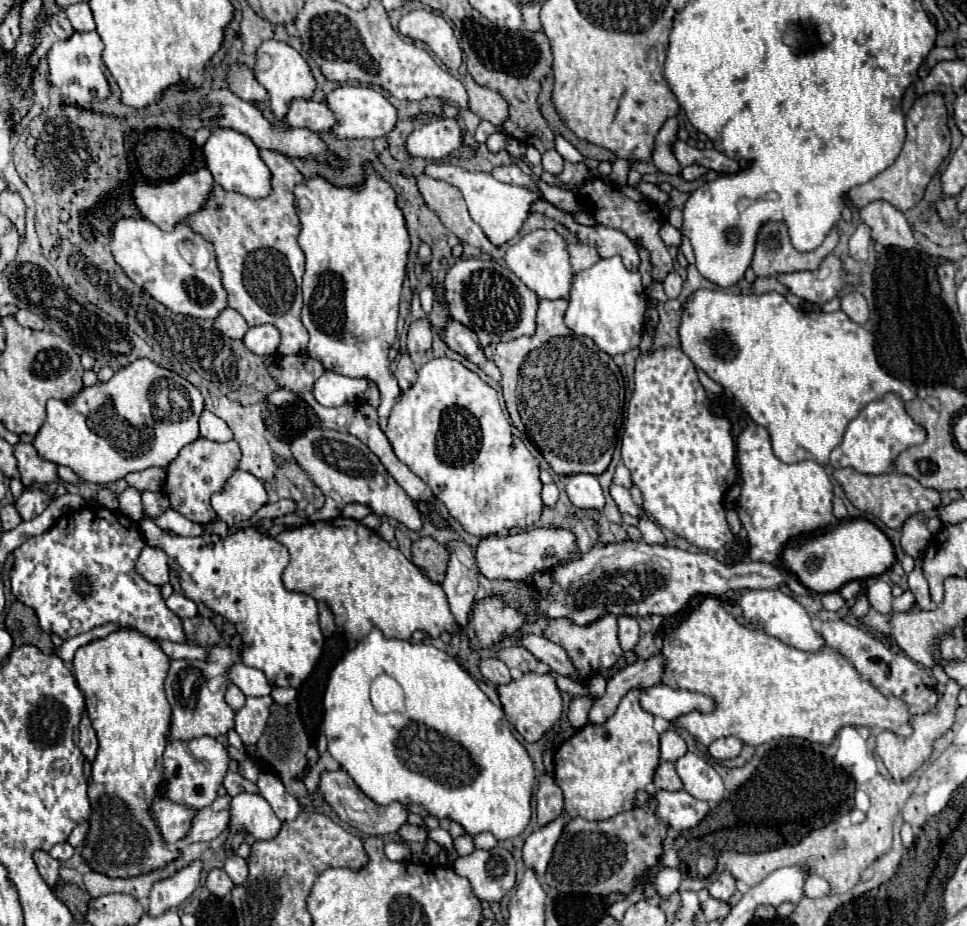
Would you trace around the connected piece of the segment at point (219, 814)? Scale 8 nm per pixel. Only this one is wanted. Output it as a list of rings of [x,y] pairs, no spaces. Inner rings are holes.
[[[230,795],[216,797],[216,801],[196,813],[192,819],[192,831],[188,833],[188,841],[212,841],[220,833],[224,833],[230,825]]]

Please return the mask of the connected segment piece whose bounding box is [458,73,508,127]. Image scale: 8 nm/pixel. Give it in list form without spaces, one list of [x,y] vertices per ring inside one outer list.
[[[458,75],[458,79],[464,83],[468,97],[470,97],[470,109],[484,121],[490,121],[492,125],[500,127],[508,119],[508,103],[504,97],[496,91],[490,91],[486,87],[480,87],[474,83],[474,79],[466,75]]]

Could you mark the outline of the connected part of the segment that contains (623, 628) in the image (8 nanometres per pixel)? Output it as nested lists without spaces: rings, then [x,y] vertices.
[[[622,615],[622,617],[618,619],[618,637],[620,637],[622,651],[630,651],[630,649],[634,649],[634,645],[638,643],[638,637],[640,637],[638,621],[632,619],[632,617]]]

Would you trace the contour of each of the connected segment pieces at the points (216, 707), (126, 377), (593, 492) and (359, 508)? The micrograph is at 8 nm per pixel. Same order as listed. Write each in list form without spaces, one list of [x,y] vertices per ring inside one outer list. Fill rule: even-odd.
[[[214,645],[208,651],[208,657],[204,661],[200,659],[174,659],[170,663],[170,671],[166,677],[166,697],[168,703],[172,705],[172,725],[170,725],[170,739],[180,739],[180,741],[188,741],[192,737],[202,737],[202,735],[210,735],[210,737],[218,737],[218,735],[226,735],[232,727],[234,727],[234,711],[228,707],[228,703],[224,701],[224,693],[228,689],[228,669],[230,665],[238,663],[238,659],[242,657],[242,645],[238,649],[234,647],[220,647]]]
[[[136,359],[128,367],[116,371],[110,381],[82,387],[70,401],[50,399],[48,417],[40,435],[34,439],[34,447],[42,459],[70,467],[88,483],[112,483],[132,471],[168,467],[184,445],[198,439],[198,419],[202,409],[204,397],[192,383],[158,367],[150,359]],[[160,383],[178,387],[178,413],[172,407],[160,409],[154,397],[150,399],[150,391]],[[110,403],[114,419],[126,423],[110,423]]]
[[[572,475],[568,477],[566,493],[576,509],[596,509],[602,511],[606,505],[602,487],[596,475]]]
[[[350,503],[350,505],[346,505],[346,507],[342,509],[342,515],[344,515],[344,517],[356,519],[356,521],[364,519],[368,513],[370,513],[370,509],[368,509],[366,505],[360,505],[360,503]]]

